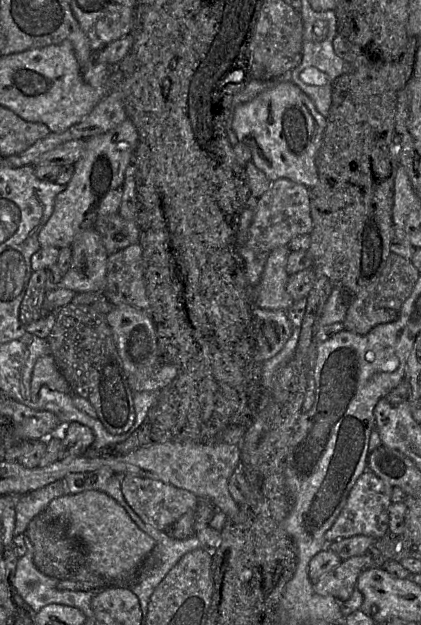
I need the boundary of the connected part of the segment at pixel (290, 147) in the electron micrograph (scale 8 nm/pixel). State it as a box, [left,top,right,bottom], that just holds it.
[232,81,326,189]

